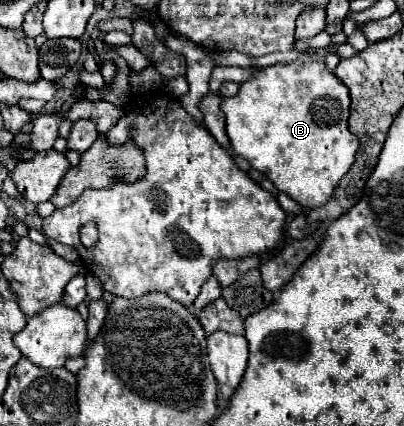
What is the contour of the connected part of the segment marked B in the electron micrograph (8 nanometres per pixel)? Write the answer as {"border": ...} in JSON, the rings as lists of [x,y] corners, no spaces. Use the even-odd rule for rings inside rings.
{"border":[[[301,53],[291,63],[277,63],[269,67],[259,67],[245,83],[241,83],[235,97],[223,97],[221,111],[227,119],[227,135],[231,141],[231,151],[245,157],[253,169],[261,171],[275,187],[287,193],[293,201],[305,209],[315,209],[325,205],[339,179],[349,171],[355,161],[359,143],[357,137],[347,127],[349,117],[349,91],[347,87],[327,71],[325,59],[309,53]]]}

